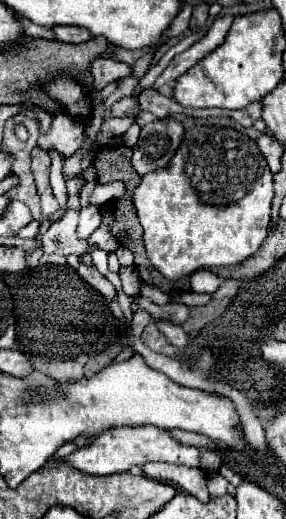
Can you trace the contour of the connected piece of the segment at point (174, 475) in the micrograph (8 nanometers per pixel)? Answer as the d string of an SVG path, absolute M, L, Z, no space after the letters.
M147 463L143 471L147 477L155 481L171 483L187 491L201 503L209 503L211 499L207 491L207 473L199 467L185 467L185 465L173 465L173 463Z

